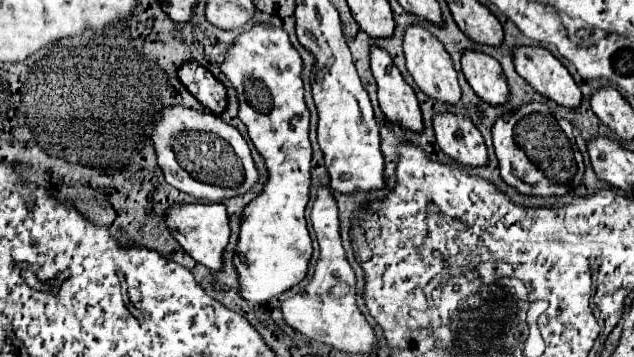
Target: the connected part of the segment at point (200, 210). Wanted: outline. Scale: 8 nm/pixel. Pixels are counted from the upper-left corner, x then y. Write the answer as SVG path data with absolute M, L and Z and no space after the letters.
M186 204L170 208L168 212L168 228L172 236L180 242L180 246L202 266L210 268L212 272L222 270L224 264L224 248L230 238L230 218L224 204Z

